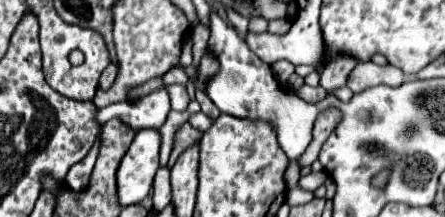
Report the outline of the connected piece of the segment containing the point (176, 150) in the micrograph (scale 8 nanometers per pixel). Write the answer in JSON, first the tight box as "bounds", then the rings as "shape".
{"bounds":[168,122,202,168],"shape":[[[188,122],[182,124],[182,126],[178,128],[178,132],[174,134],[174,148],[172,148],[172,154],[170,154],[168,168],[172,168],[174,162],[176,162],[176,158],[178,158],[188,146],[192,146],[192,144],[194,144],[196,140],[200,140],[200,138],[202,138],[202,132],[194,130]]]}

